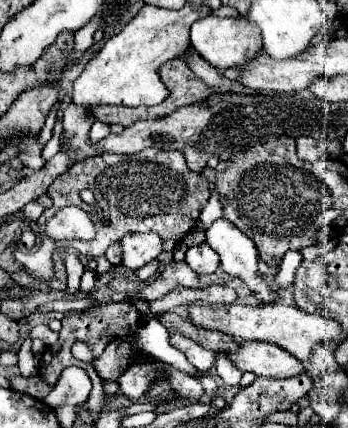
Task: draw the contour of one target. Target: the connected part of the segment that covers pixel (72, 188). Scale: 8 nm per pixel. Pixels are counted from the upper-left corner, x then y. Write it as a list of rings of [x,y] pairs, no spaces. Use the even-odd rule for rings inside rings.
[[[144,148],[142,152],[134,156],[114,156],[114,154],[102,154],[92,160],[82,160],[74,164],[66,174],[58,176],[50,188],[48,196],[52,198],[54,206],[46,209],[37,220],[40,231],[45,230],[48,218],[60,210],[62,206],[80,206],[86,210],[96,224],[96,238],[92,242],[70,242],[68,246],[78,248],[80,254],[88,258],[100,258],[104,256],[108,244],[114,240],[122,240],[126,234],[136,232],[158,232],[162,240],[182,240],[198,222],[198,214],[208,202],[208,182],[202,174],[196,174],[188,170],[186,160],[180,152],[166,152],[158,148]],[[82,188],[88,188],[94,192],[96,208],[102,212],[110,224],[106,226],[94,206],[84,204],[78,196]]]

